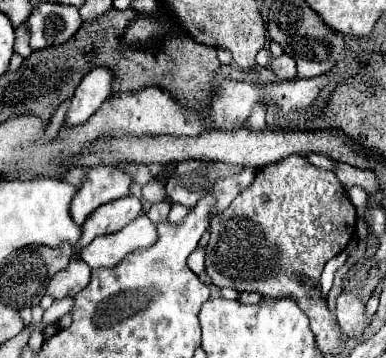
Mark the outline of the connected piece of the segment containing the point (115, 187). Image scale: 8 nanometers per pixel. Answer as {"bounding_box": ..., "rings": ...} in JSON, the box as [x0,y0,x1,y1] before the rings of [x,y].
{"bounding_box":[70,167,132,225],"rings":[[[88,167],[86,181],[82,183],[70,205],[70,215],[74,223],[84,225],[90,213],[96,211],[100,205],[126,197],[130,193],[130,183],[132,179],[120,167]]]}

